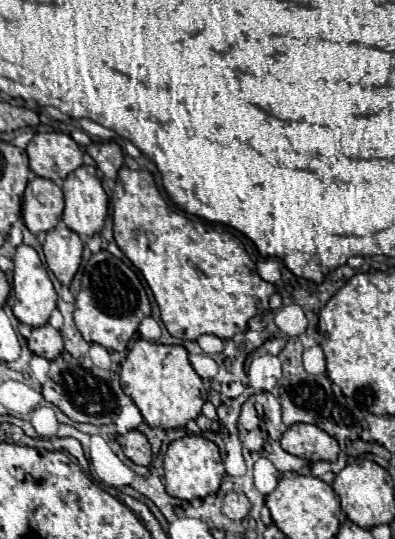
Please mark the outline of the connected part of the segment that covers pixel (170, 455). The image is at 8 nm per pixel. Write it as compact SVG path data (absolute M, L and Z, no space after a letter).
M190 434L170 442L164 454L164 484L170 496L182 500L206 498L208 494L218 492L222 478L224 478L224 464L218 446L212 440L206 440L200 434Z

